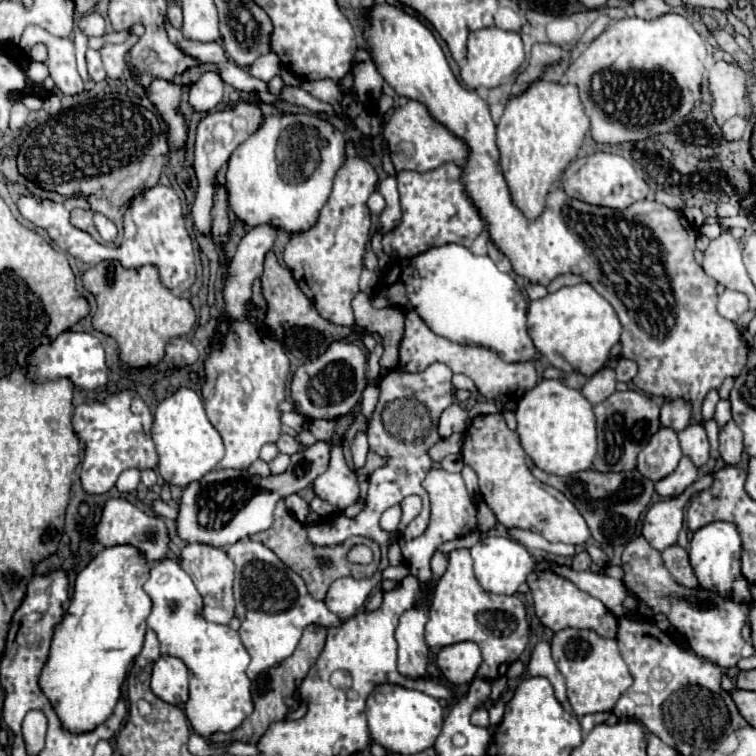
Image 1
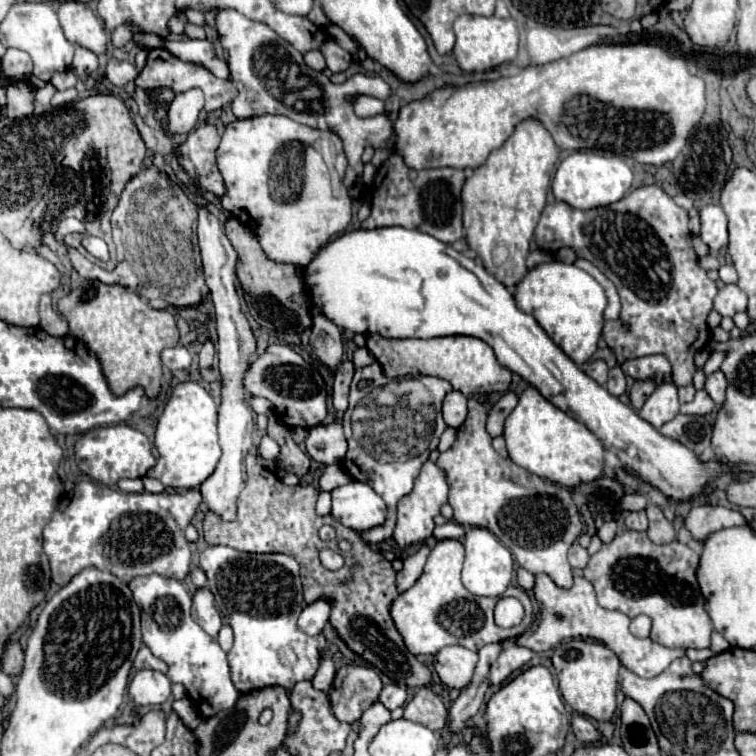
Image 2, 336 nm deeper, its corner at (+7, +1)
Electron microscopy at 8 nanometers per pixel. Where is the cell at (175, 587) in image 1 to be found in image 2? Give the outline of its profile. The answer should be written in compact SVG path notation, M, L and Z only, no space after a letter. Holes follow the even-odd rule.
M162 575L136 577L130 583L136 605L142 611L142 637L144 645L168 665L168 679L172 683L182 683L188 691L192 705L200 711L202 717L212 717L224 709L232 709L238 691L230 679L230 667L226 653L220 649L218 641L202 631L202 627L192 619L190 607L192 597L188 589L176 579Z

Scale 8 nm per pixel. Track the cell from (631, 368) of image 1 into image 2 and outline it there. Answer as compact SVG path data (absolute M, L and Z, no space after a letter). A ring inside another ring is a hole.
M620 367L610 369L606 389L608 389L608 393L610 393L610 395L614 395L614 397L624 395L624 391L626 391L626 375L622 373L622 369L620 369Z

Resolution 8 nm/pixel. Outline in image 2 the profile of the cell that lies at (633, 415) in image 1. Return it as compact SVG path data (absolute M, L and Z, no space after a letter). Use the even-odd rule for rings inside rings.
M642 379L642 381L634 381L634 387L630 389L630 401L634 409L640 409L644 405L644 399L648 399L648 395L656 389L656 381L654 379Z

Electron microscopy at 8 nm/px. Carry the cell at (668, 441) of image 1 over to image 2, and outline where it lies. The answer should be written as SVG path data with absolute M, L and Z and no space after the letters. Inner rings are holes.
M662 381L656 385L654 393L646 399L638 415L646 419L650 425L660 429L668 419L674 419L680 411L678 387L674 381Z

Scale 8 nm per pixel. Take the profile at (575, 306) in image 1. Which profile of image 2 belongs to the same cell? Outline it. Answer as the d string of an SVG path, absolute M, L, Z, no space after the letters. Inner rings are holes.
M550 261L550 263L540 263L536 267L530 269L530 273L518 283L516 287L516 305L518 309L522 309L524 313L532 315L538 325L546 331L546 335L576 363L582 365L588 357L594 355L596 347L598 347L598 339L602 335L602 325L604 325L604 307L606 307L606 295L604 289L600 287L600 283L590 277L584 269L578 269L576 265L568 265L562 261Z

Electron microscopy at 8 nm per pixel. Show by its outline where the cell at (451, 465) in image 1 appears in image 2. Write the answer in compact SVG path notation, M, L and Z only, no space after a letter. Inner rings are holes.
M448 427L444 433L442 433L438 445L438 451L444 452L448 450L454 443L457 437L457 430L451 427Z

